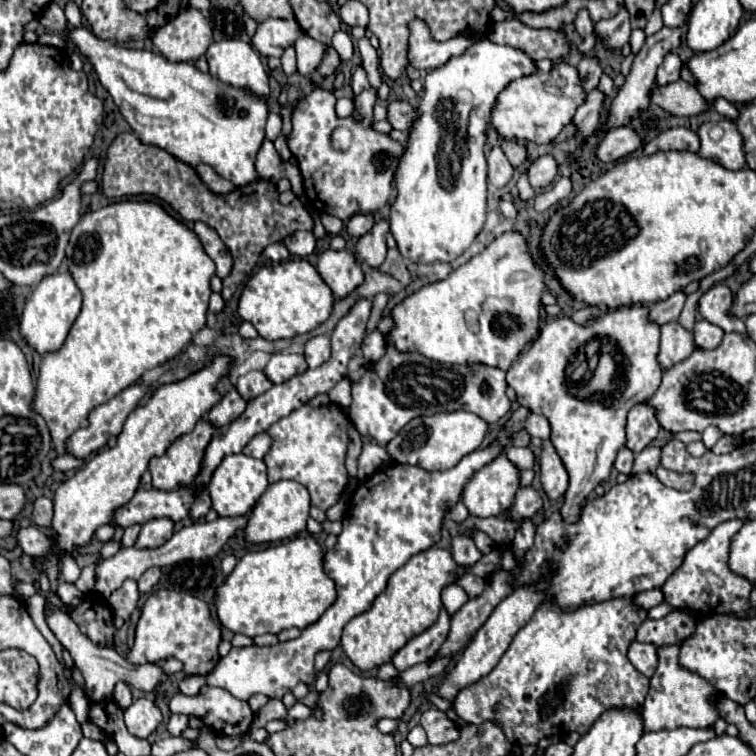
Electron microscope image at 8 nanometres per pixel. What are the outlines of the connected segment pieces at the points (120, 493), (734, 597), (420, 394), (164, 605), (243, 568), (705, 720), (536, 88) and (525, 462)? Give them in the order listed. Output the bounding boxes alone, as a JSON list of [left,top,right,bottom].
[[51,356,231,552],[661,518,753,618],[349,346,511,444],[127,590,221,676],[215,536,337,638],[643,646,717,732],[491,62,585,144],[511,446,535,468]]

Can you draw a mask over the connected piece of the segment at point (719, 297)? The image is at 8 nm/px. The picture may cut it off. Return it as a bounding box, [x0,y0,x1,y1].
[699,284,735,332]

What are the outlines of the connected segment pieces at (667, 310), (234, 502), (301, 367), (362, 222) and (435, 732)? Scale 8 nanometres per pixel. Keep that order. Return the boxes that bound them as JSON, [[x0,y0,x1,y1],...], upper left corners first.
[[649,292,685,326],[209,454,267,516],[265,354,307,384],[345,214,375,238],[419,708,459,744]]

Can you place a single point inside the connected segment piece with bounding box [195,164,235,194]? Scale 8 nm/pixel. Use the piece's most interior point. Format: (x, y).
(217, 185)

